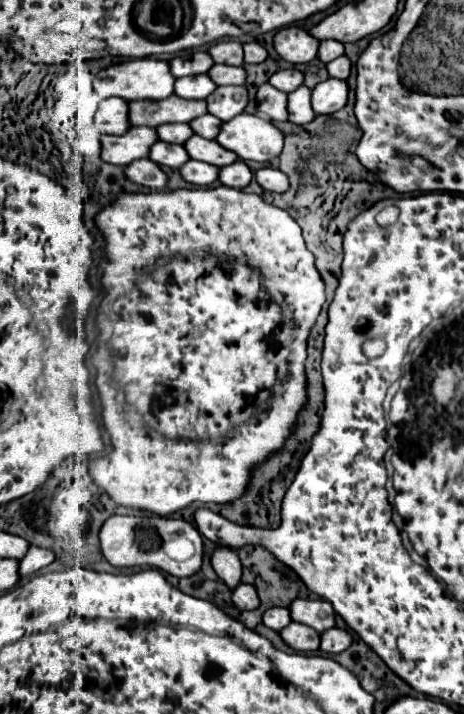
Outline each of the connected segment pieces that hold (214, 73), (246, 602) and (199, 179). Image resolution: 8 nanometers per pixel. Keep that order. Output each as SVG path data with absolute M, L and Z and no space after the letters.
M215 64L211 66L211 70L207 72L207 76L217 84L243 84L245 82L245 70L243 68L235 68L235 66L225 66L225 64Z
M239 584L235 590L233 590L233 606L243 612L243 610L255 610L259 606L259 600L257 600L257 590L251 586L251 584Z
M187 160L181 168L179 174L183 176L185 182L195 184L195 186L209 186L217 180L219 176L219 168L213 168L211 164L201 164L195 160Z

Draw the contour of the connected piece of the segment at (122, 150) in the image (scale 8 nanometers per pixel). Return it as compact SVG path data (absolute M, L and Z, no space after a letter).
M129 128L123 136L101 136L101 160L117 166L127 166L133 160L145 158L157 142L153 128Z

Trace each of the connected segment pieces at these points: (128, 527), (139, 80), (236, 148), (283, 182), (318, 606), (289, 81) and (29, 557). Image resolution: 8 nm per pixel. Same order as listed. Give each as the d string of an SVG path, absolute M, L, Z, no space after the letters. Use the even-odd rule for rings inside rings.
M117 514L117 516L111 516L105 520L105 524L99 532L99 540L101 540L101 552L111 566L153 566L153 568L159 568L171 576L189 578L189 576L199 572L201 560L203 560L203 538L201 538L201 534L189 522L179 520L179 518L119 516ZM179 536L183 536L195 544L195 554L185 562L177 562L163 552L163 542L179 538Z
M137 58L137 60L119 62L101 70L99 76L95 78L93 88L101 98L117 96L127 102L133 102L133 100L163 100L165 96L173 94L173 84L175 84L175 78L171 76L167 62L153 60L153 58L141 58L141 60Z
M247 112L221 124L221 132L215 140L241 160L255 162L269 162L277 158L283 148L281 130L275 128L273 122Z
M273 166L257 170L255 180L267 192L285 192L289 188L289 178L279 168L273 168Z
M293 600L289 604L289 616L293 622L311 626L319 634L335 626L335 612L325 600Z
M279 70L269 78L269 84L281 92L293 92L303 84L303 74L299 70Z
M31 546L27 550L27 554L23 556L23 560L19 560L19 576L29 576L29 574L35 574L37 570L45 568L47 564L53 562L53 552L51 550L45 550L45 548L39 548L39 546Z

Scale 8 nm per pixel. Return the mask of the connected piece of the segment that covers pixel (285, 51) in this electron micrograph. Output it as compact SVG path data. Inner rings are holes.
M291 26L283 28L273 38L273 48L277 54L291 64L307 64L317 56L319 42L313 40L303 28Z

